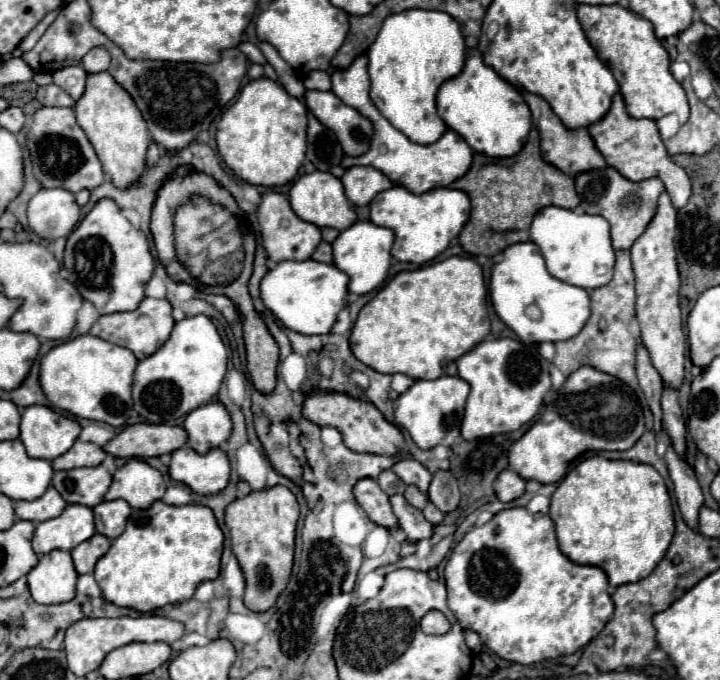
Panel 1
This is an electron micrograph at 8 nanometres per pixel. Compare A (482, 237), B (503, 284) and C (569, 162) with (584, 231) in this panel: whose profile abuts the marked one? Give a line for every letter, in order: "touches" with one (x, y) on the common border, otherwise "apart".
A: touches (541, 209)
B: touches (551, 273)
C: apart

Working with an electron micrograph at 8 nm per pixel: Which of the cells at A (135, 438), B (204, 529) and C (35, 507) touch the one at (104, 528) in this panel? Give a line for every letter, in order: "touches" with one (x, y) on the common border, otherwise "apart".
A: apart
B: touches (125, 526)
C: apart

